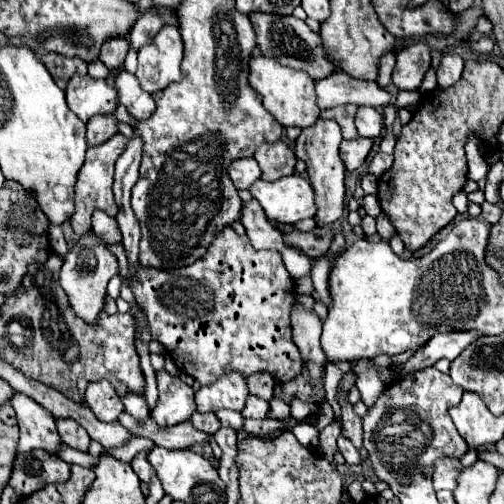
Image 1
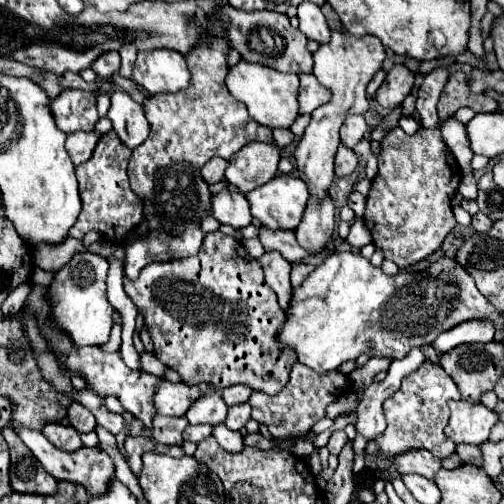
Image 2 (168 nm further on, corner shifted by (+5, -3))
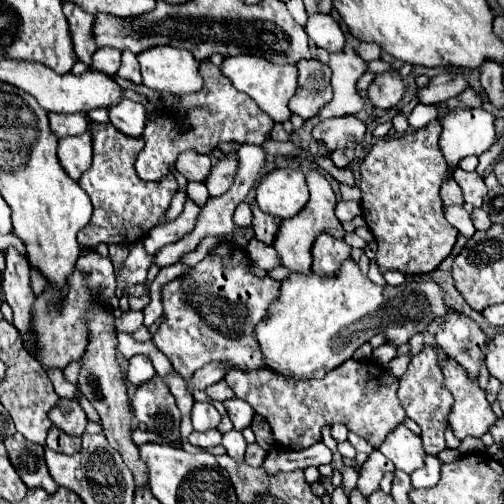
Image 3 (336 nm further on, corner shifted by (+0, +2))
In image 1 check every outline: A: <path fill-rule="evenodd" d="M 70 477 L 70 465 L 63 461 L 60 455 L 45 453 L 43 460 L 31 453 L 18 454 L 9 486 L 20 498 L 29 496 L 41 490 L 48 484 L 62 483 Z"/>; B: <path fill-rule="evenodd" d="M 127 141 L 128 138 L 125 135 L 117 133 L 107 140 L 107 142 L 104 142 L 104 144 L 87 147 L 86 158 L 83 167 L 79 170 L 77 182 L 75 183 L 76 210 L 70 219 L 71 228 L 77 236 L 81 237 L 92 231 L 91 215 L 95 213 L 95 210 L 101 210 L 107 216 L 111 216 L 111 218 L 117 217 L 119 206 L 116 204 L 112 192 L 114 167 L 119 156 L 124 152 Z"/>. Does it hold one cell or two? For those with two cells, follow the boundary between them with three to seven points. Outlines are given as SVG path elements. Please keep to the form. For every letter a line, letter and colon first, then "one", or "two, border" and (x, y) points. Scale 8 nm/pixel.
A: one
B: one

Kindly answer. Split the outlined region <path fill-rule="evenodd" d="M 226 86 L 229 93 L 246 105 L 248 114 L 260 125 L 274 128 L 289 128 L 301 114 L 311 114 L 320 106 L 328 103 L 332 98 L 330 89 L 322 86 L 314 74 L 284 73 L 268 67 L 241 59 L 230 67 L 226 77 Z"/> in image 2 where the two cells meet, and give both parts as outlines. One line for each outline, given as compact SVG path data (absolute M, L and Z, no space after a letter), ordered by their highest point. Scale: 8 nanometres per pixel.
M241 59L240 62L230 67L226 77L226 86L229 93L246 105L248 114L260 125L274 128L289 128L300 114L299 111L299 75L284 73L268 67Z
M299 73L299 111L300 114L311 114L332 98L330 89L322 86L314 74Z

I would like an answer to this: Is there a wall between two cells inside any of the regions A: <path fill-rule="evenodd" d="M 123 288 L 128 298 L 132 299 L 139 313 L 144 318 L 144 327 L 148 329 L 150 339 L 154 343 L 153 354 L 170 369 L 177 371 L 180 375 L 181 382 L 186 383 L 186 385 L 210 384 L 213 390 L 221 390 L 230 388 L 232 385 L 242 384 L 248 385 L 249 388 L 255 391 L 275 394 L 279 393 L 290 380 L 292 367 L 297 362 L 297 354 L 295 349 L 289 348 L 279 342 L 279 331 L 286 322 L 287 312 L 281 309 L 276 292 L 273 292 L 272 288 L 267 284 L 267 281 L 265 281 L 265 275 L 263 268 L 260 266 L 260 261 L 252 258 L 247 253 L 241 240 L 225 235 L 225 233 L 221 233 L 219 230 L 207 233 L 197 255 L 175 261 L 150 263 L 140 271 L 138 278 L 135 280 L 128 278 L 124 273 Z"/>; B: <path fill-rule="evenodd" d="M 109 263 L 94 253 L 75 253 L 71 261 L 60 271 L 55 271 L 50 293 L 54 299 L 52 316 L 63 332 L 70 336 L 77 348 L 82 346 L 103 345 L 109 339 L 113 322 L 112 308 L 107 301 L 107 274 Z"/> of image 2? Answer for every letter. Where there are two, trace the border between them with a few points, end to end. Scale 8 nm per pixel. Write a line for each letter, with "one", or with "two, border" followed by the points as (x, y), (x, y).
A: one
B: one

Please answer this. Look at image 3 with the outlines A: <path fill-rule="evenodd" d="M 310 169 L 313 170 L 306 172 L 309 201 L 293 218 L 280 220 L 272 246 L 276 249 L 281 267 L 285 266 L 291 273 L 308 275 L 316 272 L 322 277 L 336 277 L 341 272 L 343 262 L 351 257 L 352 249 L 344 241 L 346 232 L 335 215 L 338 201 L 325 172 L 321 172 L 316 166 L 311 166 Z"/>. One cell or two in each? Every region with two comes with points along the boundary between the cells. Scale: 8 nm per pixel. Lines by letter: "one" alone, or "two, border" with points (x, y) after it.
A: two, border (343, 239), (336, 238), (328, 233), (321, 233), (314, 240), (310, 249), (312, 271)

